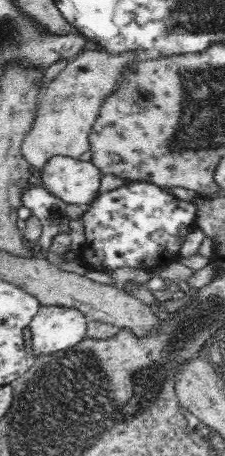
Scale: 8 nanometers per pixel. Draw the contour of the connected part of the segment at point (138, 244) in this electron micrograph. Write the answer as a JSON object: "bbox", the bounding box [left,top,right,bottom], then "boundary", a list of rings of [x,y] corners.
{"bbox":[79,181,196,270],"boundary":[[[141,181],[127,184],[97,196],[83,214],[85,244],[79,249],[80,263],[91,270],[136,268],[154,270],[175,262],[186,236],[196,226],[196,205],[166,189]]]}

